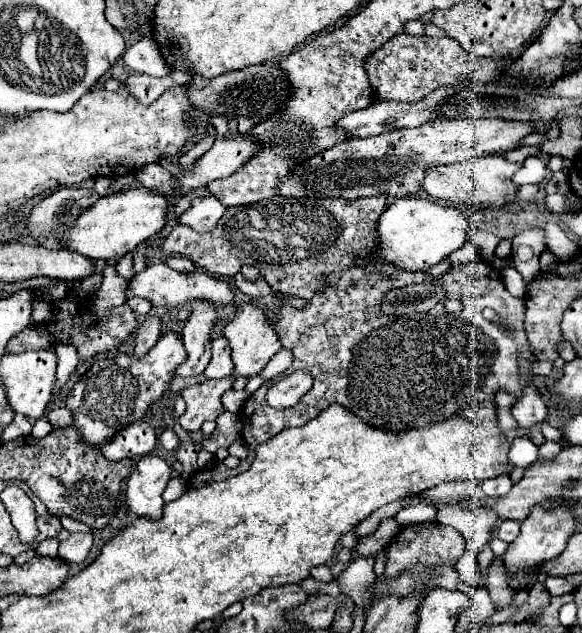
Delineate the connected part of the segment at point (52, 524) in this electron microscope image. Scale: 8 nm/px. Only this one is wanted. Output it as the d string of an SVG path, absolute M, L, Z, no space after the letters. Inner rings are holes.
M19 482L19 488L23 488L23 490L31 496L31 500L35 502L35 512L37 512L37 528L39 528L37 540L55 538L55 536L61 532L61 524L59 524L59 520L57 520L55 516L49 516L49 514L45 512L43 502L41 502L41 500L37 500L37 496L33 496L33 494L31 494L31 490L29 490L29 486L27 486L25 482Z

